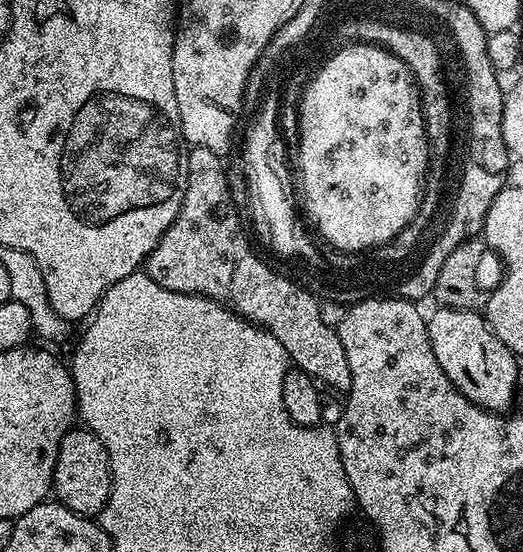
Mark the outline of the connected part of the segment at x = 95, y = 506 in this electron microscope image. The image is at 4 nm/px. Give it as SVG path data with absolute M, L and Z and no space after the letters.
M87 428L76 429L69 429L60 440L60 451L56 457L56 467L52 477L52 490L55 501L70 508L75 514L96 516L104 509L112 491L110 460L98 436L94 436Z

